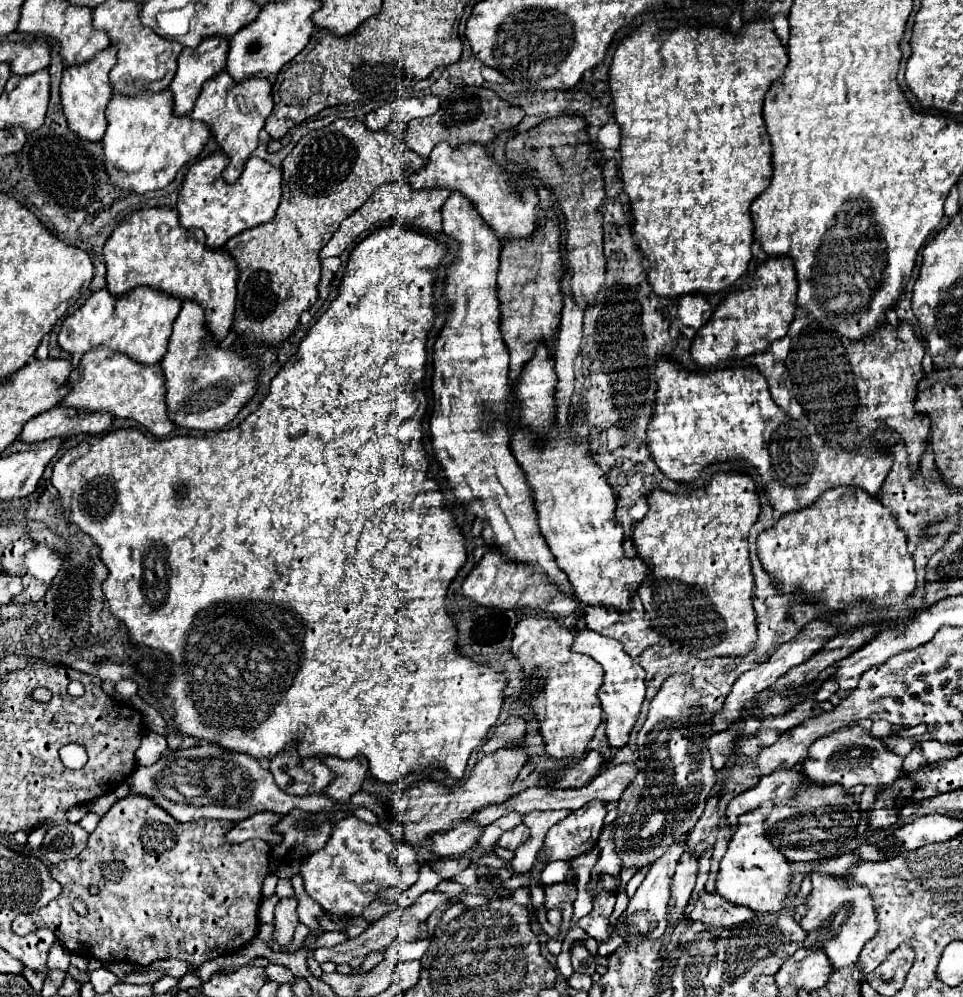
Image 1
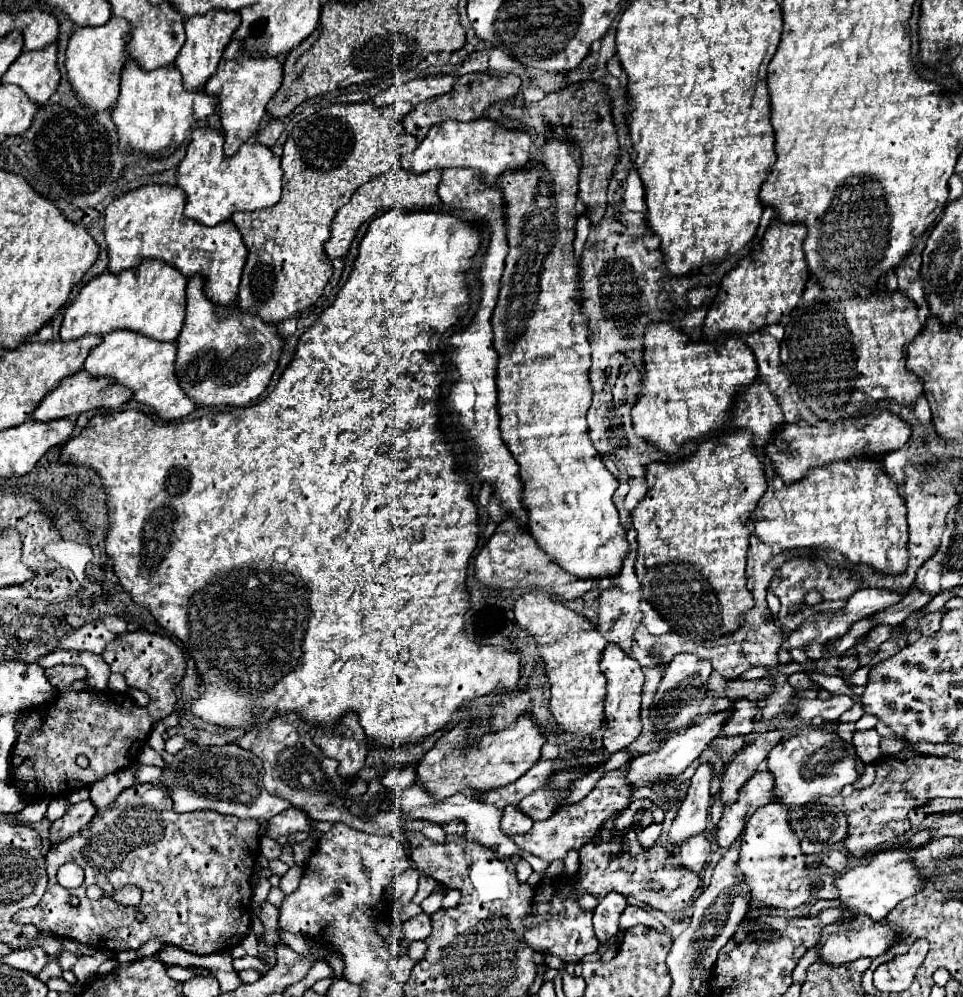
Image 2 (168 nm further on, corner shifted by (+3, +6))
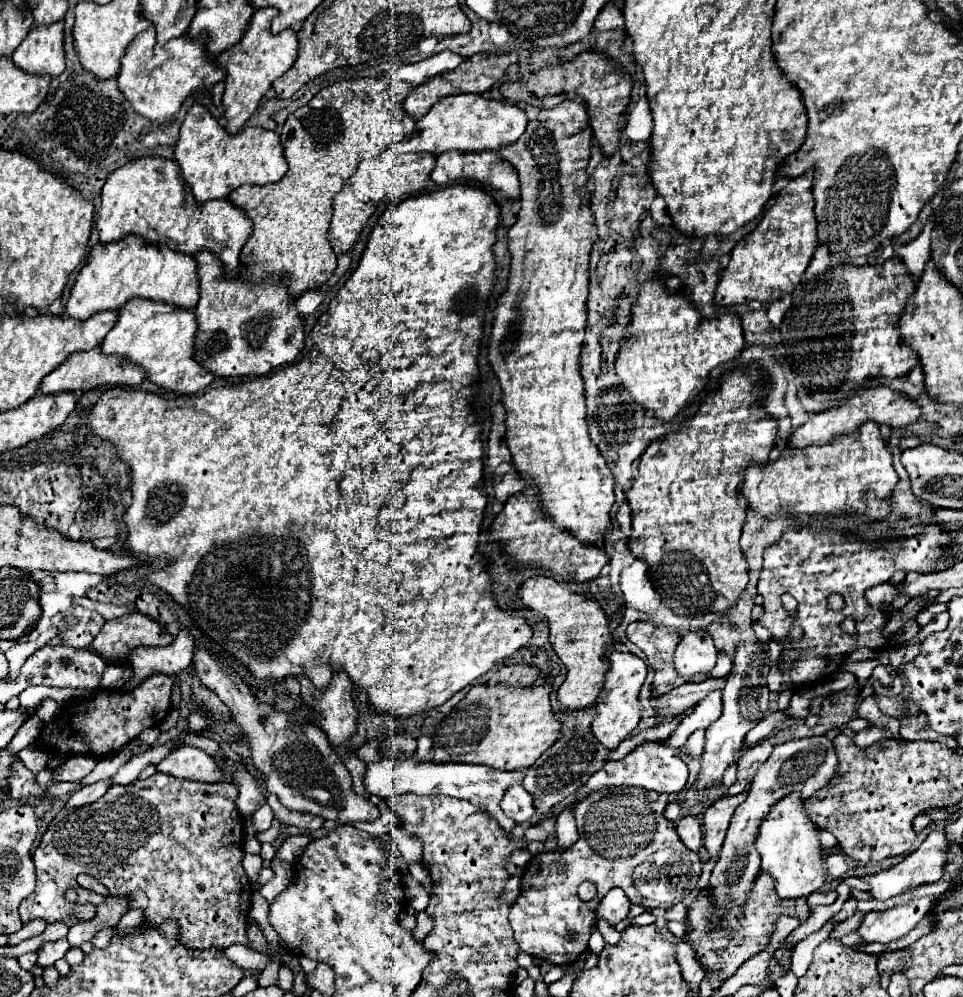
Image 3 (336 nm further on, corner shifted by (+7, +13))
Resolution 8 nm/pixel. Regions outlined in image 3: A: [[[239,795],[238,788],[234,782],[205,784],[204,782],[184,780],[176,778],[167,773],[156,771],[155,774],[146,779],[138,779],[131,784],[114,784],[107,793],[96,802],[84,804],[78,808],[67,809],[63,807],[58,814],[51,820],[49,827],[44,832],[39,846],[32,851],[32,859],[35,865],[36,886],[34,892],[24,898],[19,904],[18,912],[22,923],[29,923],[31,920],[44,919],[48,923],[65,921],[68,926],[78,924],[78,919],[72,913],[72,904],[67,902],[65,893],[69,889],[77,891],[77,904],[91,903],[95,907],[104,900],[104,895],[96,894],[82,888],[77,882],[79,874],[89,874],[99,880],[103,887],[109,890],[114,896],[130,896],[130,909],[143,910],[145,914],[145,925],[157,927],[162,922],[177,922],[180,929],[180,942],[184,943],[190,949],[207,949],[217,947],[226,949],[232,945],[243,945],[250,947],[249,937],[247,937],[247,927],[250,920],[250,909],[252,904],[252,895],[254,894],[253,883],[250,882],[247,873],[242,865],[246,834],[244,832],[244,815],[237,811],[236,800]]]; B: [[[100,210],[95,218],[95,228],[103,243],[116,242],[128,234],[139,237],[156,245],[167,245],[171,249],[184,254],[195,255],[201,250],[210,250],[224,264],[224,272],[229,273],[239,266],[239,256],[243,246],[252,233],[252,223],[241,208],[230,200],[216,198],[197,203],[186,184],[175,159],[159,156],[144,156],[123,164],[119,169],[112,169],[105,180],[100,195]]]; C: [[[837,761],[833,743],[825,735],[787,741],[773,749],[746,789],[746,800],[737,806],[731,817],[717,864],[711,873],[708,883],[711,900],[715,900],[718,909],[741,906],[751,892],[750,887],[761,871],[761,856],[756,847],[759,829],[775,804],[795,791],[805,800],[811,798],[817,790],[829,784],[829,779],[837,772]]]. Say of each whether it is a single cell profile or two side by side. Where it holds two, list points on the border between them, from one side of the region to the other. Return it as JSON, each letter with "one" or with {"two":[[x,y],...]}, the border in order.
{"A":"one","B":"one","C":"one"}

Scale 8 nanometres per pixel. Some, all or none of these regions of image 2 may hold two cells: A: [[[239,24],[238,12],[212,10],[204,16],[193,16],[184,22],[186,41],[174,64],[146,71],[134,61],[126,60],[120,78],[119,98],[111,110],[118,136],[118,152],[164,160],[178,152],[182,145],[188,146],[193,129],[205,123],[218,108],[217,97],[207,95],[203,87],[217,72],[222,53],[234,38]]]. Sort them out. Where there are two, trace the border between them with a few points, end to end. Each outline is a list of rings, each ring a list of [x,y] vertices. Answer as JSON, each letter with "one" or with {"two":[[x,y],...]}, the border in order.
{"A":{"two":[[174,63],[174,67],[180,73],[181,81],[185,88],[188,90],[202,88]]}}

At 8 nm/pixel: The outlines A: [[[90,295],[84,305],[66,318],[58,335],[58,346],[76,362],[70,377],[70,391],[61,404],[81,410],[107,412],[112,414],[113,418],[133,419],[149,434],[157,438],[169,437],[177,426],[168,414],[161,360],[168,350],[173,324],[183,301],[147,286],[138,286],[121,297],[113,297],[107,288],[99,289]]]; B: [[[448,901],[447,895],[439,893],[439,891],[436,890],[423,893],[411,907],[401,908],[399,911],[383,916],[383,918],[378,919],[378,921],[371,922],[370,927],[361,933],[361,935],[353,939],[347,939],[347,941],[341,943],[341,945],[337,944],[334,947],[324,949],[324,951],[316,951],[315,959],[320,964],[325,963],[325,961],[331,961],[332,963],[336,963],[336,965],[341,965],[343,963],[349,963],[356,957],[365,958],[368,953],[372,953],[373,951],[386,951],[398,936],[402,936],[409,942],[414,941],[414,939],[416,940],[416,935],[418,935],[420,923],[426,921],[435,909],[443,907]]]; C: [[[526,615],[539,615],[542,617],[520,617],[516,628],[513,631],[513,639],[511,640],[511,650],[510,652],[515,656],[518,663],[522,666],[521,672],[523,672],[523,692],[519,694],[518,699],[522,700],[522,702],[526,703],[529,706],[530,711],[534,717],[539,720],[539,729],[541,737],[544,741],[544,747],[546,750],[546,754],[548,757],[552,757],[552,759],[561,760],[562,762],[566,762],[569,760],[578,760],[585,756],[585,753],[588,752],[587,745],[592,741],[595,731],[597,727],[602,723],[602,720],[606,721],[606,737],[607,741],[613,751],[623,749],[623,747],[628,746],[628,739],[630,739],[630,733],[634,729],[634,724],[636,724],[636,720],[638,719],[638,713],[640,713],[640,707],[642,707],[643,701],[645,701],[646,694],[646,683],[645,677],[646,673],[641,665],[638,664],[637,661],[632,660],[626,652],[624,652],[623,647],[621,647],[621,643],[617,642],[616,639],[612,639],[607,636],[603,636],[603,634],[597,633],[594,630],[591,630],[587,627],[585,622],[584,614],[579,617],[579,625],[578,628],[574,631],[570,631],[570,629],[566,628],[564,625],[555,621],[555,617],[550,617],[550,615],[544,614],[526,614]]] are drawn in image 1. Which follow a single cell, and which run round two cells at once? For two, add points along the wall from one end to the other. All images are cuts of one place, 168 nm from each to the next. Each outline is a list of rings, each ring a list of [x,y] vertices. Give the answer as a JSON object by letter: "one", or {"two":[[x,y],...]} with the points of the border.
{"A":{"two":[[75,361],[88,350],[102,346],[127,354],[146,365],[160,362]]},"B":"one","C":{"two":[[575,632],[571,648],[591,656],[603,671],[597,697],[604,718]]}}

